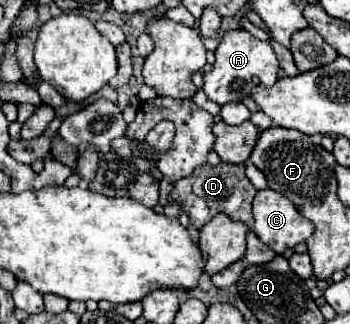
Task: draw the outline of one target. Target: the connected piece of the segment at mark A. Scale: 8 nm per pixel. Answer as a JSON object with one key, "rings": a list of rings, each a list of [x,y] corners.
{"rings":[[[228,30],[216,50],[216,62],[212,72],[204,74],[204,94],[214,100],[216,104],[224,106],[228,102],[242,102],[246,96],[252,94],[254,80],[258,78],[264,86],[272,86],[278,80],[278,60],[270,46],[270,42],[262,42],[254,38],[246,30]]]}

